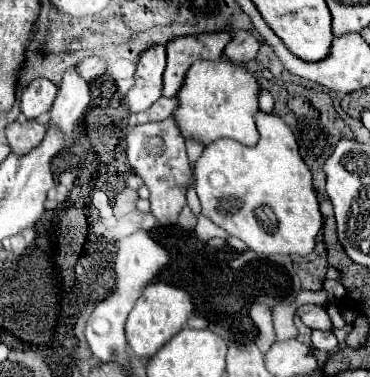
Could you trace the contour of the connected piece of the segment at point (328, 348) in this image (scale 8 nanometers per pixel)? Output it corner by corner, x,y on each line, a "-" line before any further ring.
313,330
313,348
317,350
325,350
325,352
333,352
337,348
337,338
333,332
321,332
321,330

